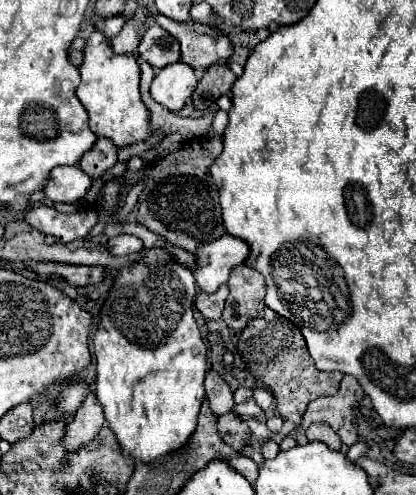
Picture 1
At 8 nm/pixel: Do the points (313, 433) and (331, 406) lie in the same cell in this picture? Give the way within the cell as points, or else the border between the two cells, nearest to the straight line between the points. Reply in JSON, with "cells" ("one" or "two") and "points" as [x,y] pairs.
{"cells":"two","points":[[305,430],[309,428],[311,424],[328,424],[339,435],[339,438],[341,439],[342,443]]}

